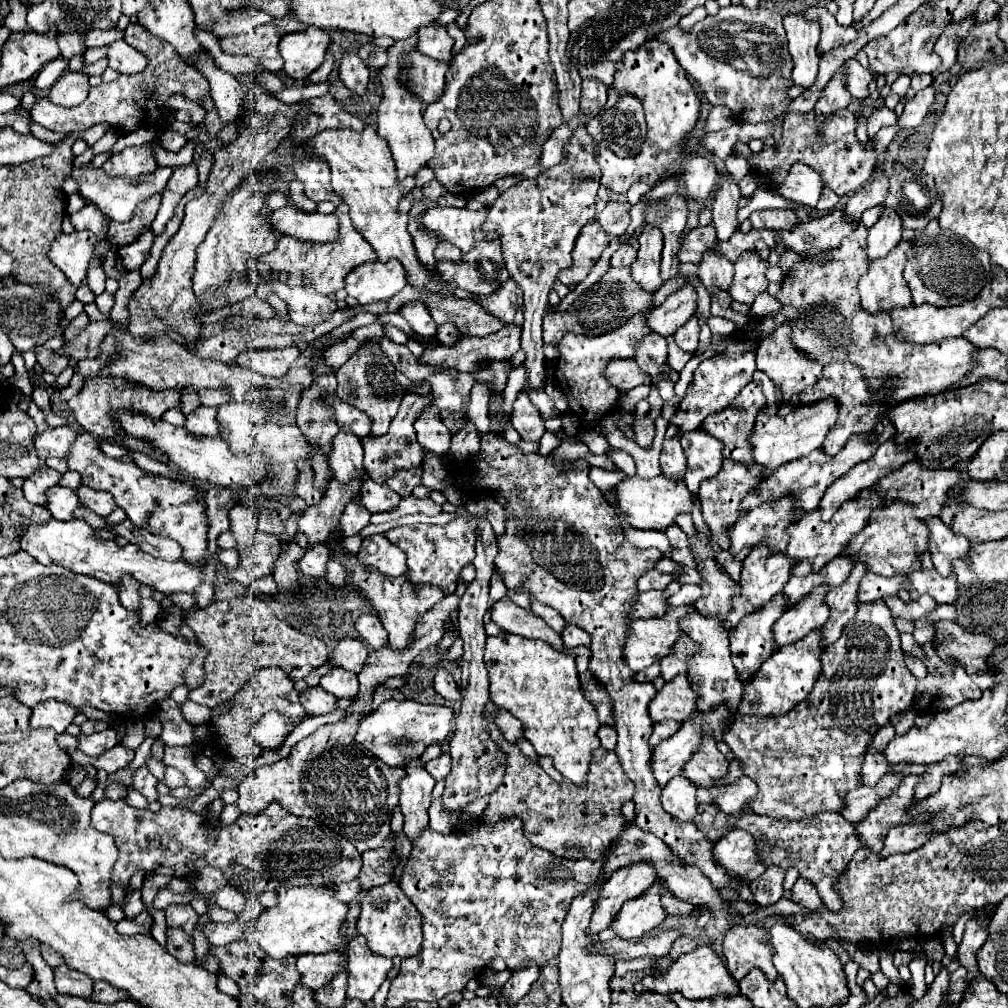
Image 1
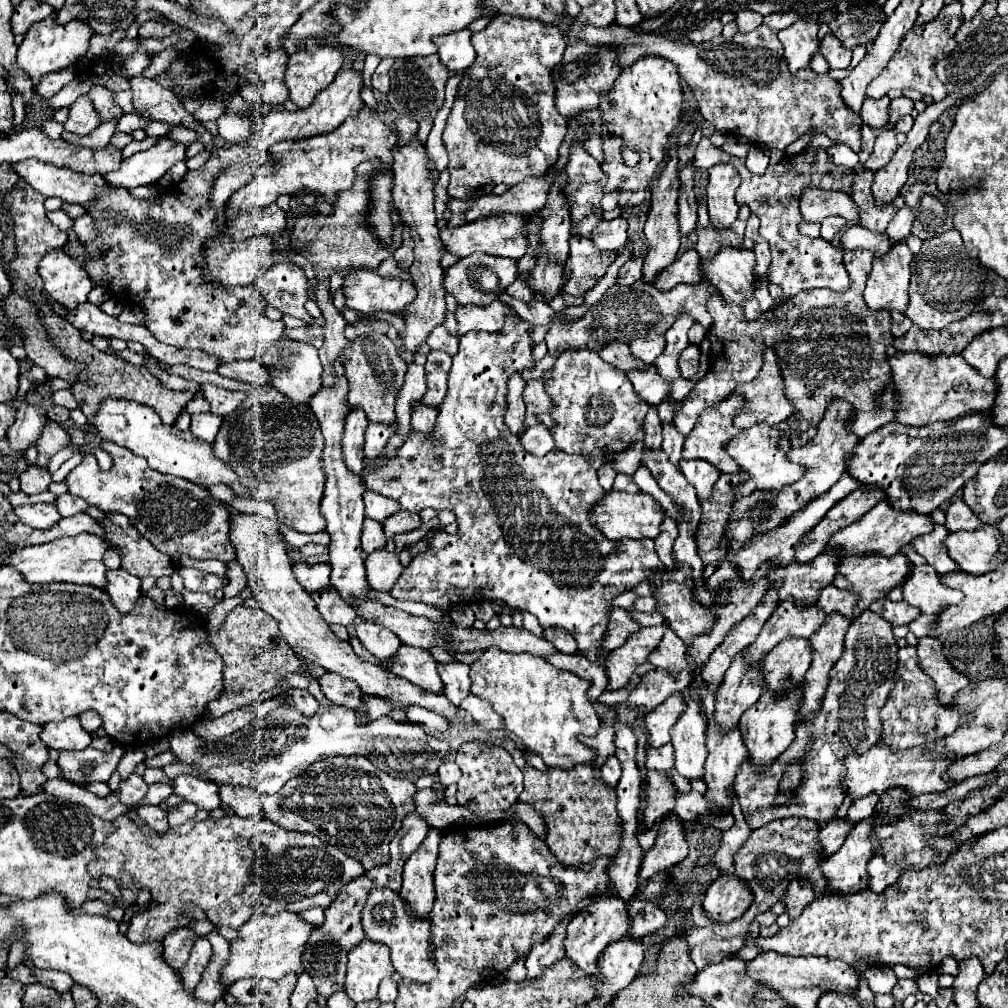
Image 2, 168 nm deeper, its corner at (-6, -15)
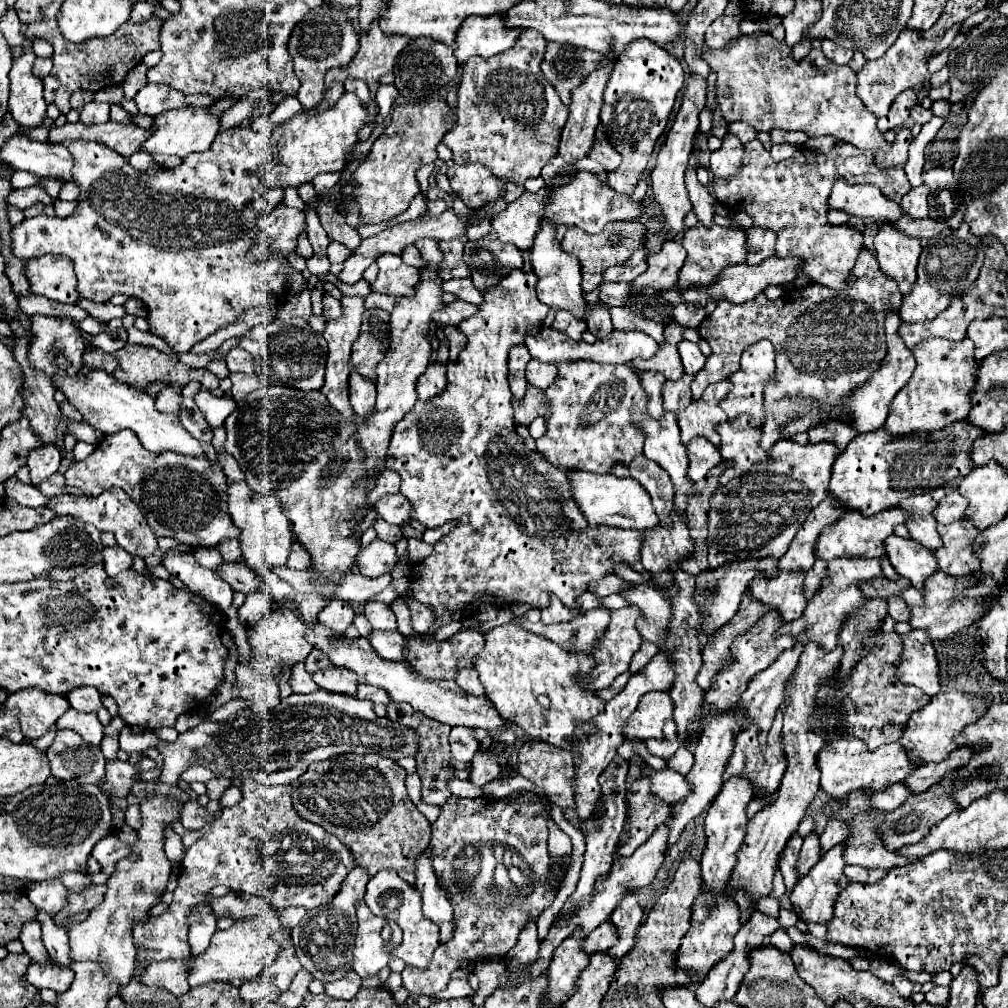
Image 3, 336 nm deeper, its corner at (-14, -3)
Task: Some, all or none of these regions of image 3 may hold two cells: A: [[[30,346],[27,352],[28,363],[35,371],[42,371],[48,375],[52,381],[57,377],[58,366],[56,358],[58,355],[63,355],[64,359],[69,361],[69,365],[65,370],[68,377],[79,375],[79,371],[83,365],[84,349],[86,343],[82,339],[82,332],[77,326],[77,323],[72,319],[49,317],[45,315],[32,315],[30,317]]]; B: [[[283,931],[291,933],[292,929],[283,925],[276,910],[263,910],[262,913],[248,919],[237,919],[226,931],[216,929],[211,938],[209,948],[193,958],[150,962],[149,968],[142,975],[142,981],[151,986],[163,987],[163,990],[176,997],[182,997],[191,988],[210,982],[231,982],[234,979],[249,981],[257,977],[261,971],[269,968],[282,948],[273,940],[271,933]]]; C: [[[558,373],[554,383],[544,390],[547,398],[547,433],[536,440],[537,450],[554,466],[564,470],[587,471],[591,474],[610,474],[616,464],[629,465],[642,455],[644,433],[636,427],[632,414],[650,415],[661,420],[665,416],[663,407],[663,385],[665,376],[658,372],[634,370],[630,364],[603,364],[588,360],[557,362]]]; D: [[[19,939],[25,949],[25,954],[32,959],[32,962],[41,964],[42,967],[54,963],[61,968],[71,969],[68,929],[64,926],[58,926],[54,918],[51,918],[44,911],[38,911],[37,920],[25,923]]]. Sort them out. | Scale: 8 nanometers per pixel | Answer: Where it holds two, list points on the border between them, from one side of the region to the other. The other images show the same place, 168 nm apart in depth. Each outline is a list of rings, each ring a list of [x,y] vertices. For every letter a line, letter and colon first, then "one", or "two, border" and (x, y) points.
A: one
B: two, border (193, 958), (187, 966), (187, 981), (192, 987)
C: two, border (636, 370), (639, 381), (647, 394), (646, 407), (648, 414)
D: two, border (38, 920), (41, 925), (42, 943), (53, 962)

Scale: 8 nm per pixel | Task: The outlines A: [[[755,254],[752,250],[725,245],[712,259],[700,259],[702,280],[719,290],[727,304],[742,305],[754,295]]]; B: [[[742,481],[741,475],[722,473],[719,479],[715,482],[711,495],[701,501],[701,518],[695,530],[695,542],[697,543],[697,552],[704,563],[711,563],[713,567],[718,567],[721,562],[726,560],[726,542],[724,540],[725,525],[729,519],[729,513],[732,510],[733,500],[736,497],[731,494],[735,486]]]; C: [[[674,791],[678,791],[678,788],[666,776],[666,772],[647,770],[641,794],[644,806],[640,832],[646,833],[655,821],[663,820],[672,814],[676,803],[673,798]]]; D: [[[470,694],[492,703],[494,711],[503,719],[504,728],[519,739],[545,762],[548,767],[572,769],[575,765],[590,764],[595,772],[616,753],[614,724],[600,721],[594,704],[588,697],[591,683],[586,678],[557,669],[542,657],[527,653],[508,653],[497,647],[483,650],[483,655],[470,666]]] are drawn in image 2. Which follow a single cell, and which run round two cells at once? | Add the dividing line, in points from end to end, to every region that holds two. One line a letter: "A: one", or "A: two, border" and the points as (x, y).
A: one
B: one
C: one
D: two, border (601, 722), (594, 734), (585, 735), (581, 733), (577, 737), (595, 753), (590, 763)

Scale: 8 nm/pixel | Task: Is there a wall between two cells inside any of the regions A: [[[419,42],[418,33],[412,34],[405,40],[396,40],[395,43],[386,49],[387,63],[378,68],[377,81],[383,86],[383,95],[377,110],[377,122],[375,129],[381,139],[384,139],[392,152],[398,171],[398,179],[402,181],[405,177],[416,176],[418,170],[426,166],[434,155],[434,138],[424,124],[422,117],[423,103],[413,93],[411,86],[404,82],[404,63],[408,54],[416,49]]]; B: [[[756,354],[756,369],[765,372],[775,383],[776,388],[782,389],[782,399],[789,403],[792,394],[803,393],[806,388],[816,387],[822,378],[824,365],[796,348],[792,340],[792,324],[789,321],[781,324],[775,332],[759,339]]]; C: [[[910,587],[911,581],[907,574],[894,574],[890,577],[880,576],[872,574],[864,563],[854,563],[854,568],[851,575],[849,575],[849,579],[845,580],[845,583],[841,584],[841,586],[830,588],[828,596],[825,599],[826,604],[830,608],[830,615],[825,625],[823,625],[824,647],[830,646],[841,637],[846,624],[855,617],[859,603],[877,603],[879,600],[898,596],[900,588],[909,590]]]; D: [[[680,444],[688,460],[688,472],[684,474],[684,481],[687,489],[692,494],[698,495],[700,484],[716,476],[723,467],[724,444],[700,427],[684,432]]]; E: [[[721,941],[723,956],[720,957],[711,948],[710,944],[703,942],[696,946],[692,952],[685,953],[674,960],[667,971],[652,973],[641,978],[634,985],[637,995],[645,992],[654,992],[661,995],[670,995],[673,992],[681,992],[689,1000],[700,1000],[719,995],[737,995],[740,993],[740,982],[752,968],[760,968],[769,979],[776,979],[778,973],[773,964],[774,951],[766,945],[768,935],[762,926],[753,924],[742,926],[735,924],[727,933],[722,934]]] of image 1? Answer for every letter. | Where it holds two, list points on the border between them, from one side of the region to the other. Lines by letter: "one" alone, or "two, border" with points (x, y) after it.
A: one
B: one
C: two, border (869, 571), (859, 583), (857, 591), (859, 602)
D: one
E: two, border (722, 957), (728, 972), (737, 982)

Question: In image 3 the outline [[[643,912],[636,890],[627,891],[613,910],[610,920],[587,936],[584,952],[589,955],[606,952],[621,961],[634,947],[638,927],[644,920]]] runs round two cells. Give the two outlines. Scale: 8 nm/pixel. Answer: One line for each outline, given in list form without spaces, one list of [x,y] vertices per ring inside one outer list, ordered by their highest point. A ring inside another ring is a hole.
[[[636,890],[627,891],[622,896],[611,915],[610,921],[617,927],[619,941],[613,947],[606,950],[606,954],[622,960],[630,950],[633,949],[635,944],[636,934],[638,927],[644,920],[644,910],[639,904]]]
[[[606,920],[595,928],[586,938],[584,952],[592,955],[597,952],[606,952],[619,941],[617,927],[613,922]]]

